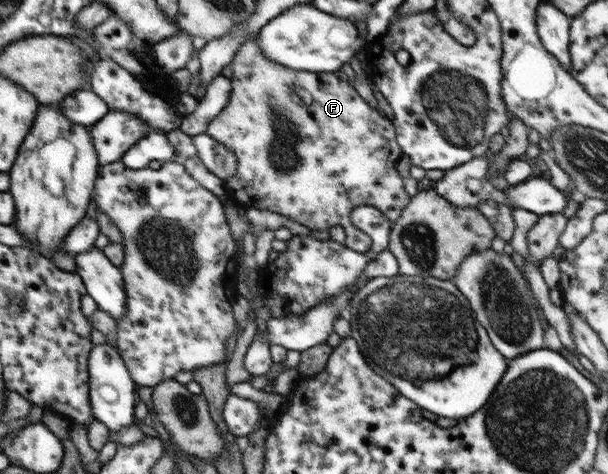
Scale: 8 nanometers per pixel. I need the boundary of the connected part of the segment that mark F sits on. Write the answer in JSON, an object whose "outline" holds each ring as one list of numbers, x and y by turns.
{"outline":[[249,37,245,43,239,45,231,68,231,96,225,105,225,108,208,124,206,133,227,148,236,159,236,172,224,182,226,190,229,192,229,199,235,200,243,209,256,208,259,210,268,210,292,219,294,222,309,227,309,230,325,230,332,226,339,225,344,228,346,233,347,247,357,252,365,253,372,245,372,238,365,234,361,229,357,228,351,221,350,215,352,211,359,206,369,206,377,208,384,216,391,220,391,224,395,223,402,216,403,210,409,205,410,196,403,188,403,178,398,174,395,165,404,156,402,149,396,141,396,132,394,124,387,117,382,116,376,108,371,107,351,86,346,79,331,72,311,72,287,68,275,61,269,59,263,49,259,47,256,37]]}

